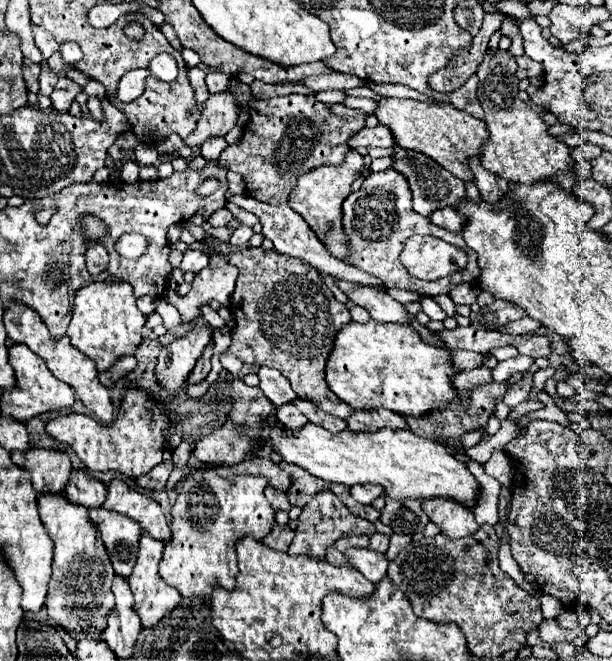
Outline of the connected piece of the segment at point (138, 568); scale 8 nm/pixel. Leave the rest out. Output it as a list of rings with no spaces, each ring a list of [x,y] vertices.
[[[148,532],[142,534],[140,538],[140,552],[138,552],[138,560],[136,560],[136,566],[134,566],[134,572],[130,576],[130,588],[132,588],[132,594],[136,598],[134,602],[134,608],[136,608],[136,614],[140,616],[142,620],[142,626],[144,628],[152,628],[152,626],[158,626],[160,620],[172,612],[174,608],[180,606],[182,602],[182,596],[168,584],[164,584],[162,576],[158,574],[158,562],[162,560],[162,550],[164,550],[164,544],[160,540],[154,540],[152,536],[148,536]]]

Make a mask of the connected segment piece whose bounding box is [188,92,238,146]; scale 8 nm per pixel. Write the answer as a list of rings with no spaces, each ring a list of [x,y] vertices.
[[[230,92],[212,94],[204,102],[204,110],[194,134],[188,138],[190,146],[200,146],[208,138],[226,136],[236,126],[236,120],[238,120],[238,106],[232,94]]]

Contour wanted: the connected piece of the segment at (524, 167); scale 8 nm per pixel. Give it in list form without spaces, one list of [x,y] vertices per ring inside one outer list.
[[[496,52],[494,56],[484,56],[484,62],[478,68],[478,78],[480,78],[480,104],[484,108],[484,122],[488,126],[490,132],[490,140],[482,150],[482,158],[480,164],[500,176],[506,178],[508,182],[514,184],[536,184],[536,182],[544,182],[544,180],[552,180],[556,178],[558,172],[576,172],[576,162],[570,156],[570,148],[562,142],[558,142],[556,138],[552,138],[548,134],[548,126],[544,124],[542,116],[538,112],[534,112],[526,102],[522,102],[518,98],[518,78],[516,78],[516,60],[510,52]]]

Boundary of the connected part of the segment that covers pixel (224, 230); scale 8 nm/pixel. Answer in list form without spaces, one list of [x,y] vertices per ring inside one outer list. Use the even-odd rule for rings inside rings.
[[[204,222],[202,228],[211,238],[217,239],[220,242],[229,243],[231,233],[228,227],[214,228],[208,222]]]

